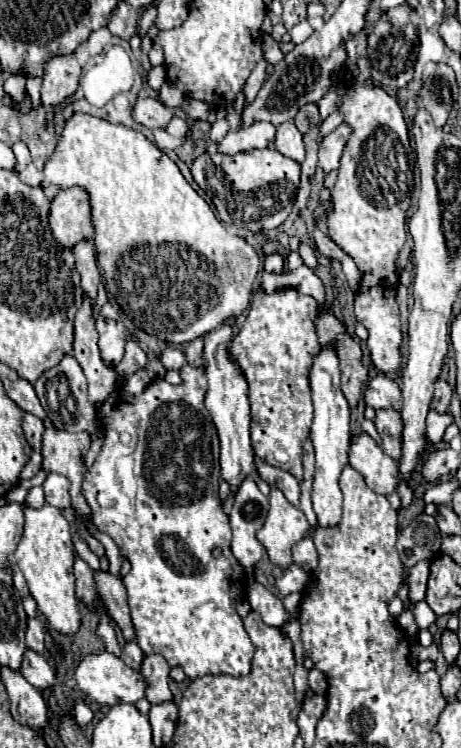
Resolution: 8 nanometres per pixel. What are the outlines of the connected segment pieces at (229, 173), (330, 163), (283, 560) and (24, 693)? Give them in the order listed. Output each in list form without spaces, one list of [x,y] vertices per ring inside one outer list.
[[[265,148],[265,150],[249,150],[249,152],[239,152],[235,156],[229,154],[201,154],[193,166],[191,166],[193,178],[195,182],[205,190],[205,194],[211,198],[211,202],[215,204],[219,218],[225,224],[237,226],[237,230],[249,230],[249,232],[259,232],[259,230],[271,230],[277,228],[279,224],[283,224],[287,220],[287,216],[291,214],[293,202],[295,202],[295,194],[299,188],[299,174],[301,174],[301,166],[283,156],[281,152],[277,152],[275,148]]]
[[[339,124],[331,134],[327,134],[321,144],[319,144],[319,166],[323,168],[325,174],[329,174],[331,170],[335,170],[339,166],[339,156],[343,154],[343,148],[349,140],[349,126],[347,124]]]
[[[271,486],[269,514],[263,528],[257,532],[257,540],[265,546],[269,560],[279,568],[291,564],[291,546],[305,538],[309,522],[305,514],[287,502],[277,486]]]
[[[1,668],[1,676],[7,688],[11,714],[19,724],[25,724],[29,728],[35,728],[37,732],[43,732],[43,726],[47,722],[47,706],[37,688],[33,688],[21,672]]]

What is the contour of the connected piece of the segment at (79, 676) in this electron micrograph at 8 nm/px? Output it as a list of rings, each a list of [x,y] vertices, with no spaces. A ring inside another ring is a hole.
[[[109,652],[83,656],[81,662],[75,666],[73,678],[75,678],[77,686],[85,692],[85,696],[97,706],[115,706],[121,702],[135,704],[137,700],[141,700],[145,696],[145,690],[147,690],[143,676],[139,672],[135,672],[133,668],[125,666],[121,658],[117,658]]]

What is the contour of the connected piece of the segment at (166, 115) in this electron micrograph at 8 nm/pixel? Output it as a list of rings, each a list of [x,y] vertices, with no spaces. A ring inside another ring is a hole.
[[[139,98],[135,104],[135,110],[133,110],[133,118],[147,128],[161,128],[163,130],[171,122],[173,112],[161,100]]]

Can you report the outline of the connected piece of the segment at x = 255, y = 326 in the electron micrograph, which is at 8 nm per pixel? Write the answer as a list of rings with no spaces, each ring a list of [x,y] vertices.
[[[283,288],[273,294],[255,290],[245,324],[233,338],[233,354],[249,382],[253,450],[263,462],[287,470],[299,480],[303,478],[303,442],[309,438],[313,416],[309,368],[321,352],[315,326],[317,314],[317,302],[295,288]]]

